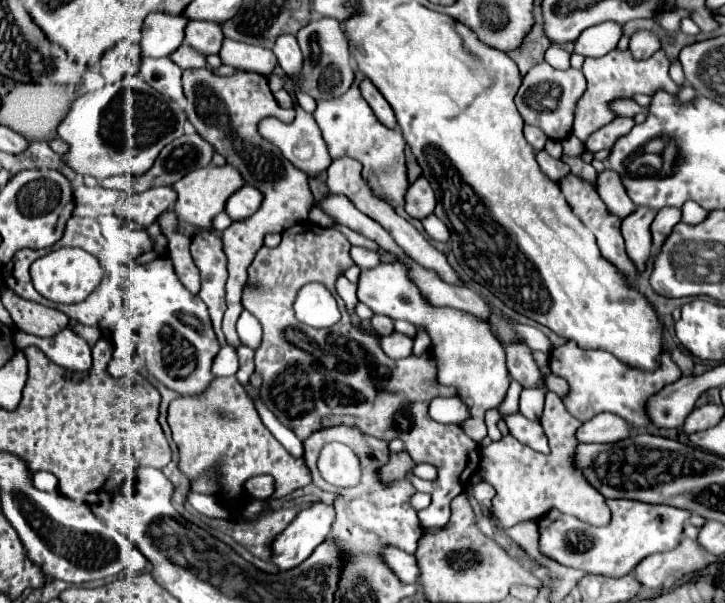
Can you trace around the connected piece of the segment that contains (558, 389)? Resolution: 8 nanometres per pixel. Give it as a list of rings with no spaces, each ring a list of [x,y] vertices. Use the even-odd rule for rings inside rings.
[[[548,376],[548,378],[546,378],[546,388],[552,390],[552,392],[556,392],[560,398],[564,398],[566,392],[568,392],[568,384],[566,384],[566,380],[560,378],[560,376]]]

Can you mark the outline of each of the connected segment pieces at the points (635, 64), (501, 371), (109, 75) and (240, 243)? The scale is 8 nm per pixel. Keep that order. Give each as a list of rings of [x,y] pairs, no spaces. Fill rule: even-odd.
[[[614,48],[612,52],[608,52],[602,58],[586,58],[582,72],[586,76],[588,86],[586,86],[586,92],[578,100],[578,108],[574,110],[572,134],[576,138],[580,138],[582,142],[586,142],[592,132],[610,124],[610,120],[618,118],[618,114],[614,110],[610,110],[610,102],[614,102],[614,100],[622,100],[622,98],[630,100],[636,94],[654,96],[658,90],[678,94],[682,86],[678,86],[668,76],[668,66],[670,64],[668,64],[664,50],[658,50],[654,56],[650,56],[646,60],[636,60],[630,50],[618,50],[618,48]]]
[[[400,262],[378,264],[372,270],[362,270],[358,280],[358,300],[364,302],[374,314],[384,314],[392,320],[408,320],[414,326],[424,326],[432,338],[434,356],[438,356],[438,384],[456,386],[464,404],[470,408],[470,416],[462,428],[468,436],[474,436],[476,442],[486,438],[484,412],[502,404],[508,392],[508,368],[504,358],[504,344],[490,332],[490,326],[476,316],[454,310],[454,308],[436,308],[428,304],[418,288],[408,280],[406,268]]]
[[[120,40],[114,48],[106,50],[100,60],[100,70],[106,82],[112,84],[122,80],[122,76],[128,72],[138,72],[142,60],[140,52],[140,44],[134,44],[130,40]]]
[[[210,68],[184,70],[182,86],[184,86],[184,96],[188,100],[186,116],[196,128],[196,132],[206,142],[210,142],[212,148],[218,154],[222,154],[228,164],[238,168],[238,172],[250,186],[256,186],[264,194],[264,202],[256,214],[238,224],[230,224],[222,232],[224,254],[228,256],[228,282],[226,282],[228,310],[224,314],[222,330],[226,334],[226,340],[232,346],[238,346],[240,338],[236,334],[236,320],[244,310],[240,304],[240,294],[246,284],[246,268],[254,260],[256,252],[262,248],[262,238],[270,232],[284,232],[286,228],[304,222],[308,218],[310,208],[314,206],[314,198],[308,188],[308,176],[302,170],[294,168],[294,164],[290,164],[290,160],[286,160],[282,152],[278,152],[278,146],[264,140],[258,132],[260,120],[272,116],[284,124],[290,124],[296,112],[294,108],[290,110],[280,108],[268,88],[268,80],[256,72],[236,72],[232,76],[218,76]]]

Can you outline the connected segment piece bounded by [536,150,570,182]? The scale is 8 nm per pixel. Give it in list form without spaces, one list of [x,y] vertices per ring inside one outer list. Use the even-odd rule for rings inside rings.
[[[546,150],[536,152],[536,162],[538,162],[540,170],[542,170],[550,180],[554,180],[554,182],[558,182],[560,178],[564,178],[564,176],[570,172],[568,164],[564,164],[562,160],[556,160],[556,158],[552,158],[552,156],[548,156]]]

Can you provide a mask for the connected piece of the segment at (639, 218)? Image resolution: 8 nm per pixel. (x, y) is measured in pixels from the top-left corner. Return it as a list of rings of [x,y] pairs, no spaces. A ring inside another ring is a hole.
[[[638,206],[630,216],[622,220],[622,236],[626,242],[626,252],[636,264],[638,272],[644,270],[644,262],[650,258],[650,248],[652,248],[650,224],[654,216],[656,216],[654,208]]]

